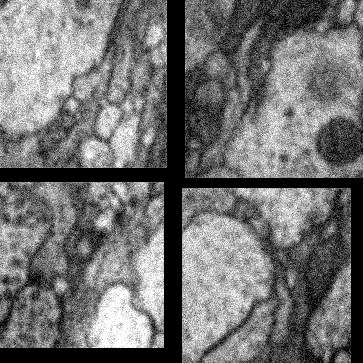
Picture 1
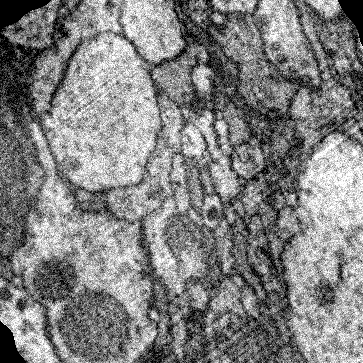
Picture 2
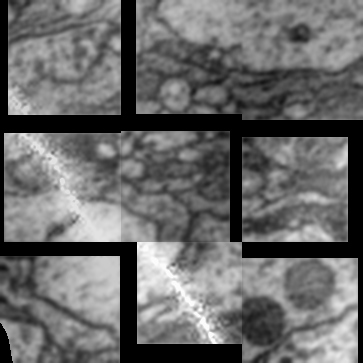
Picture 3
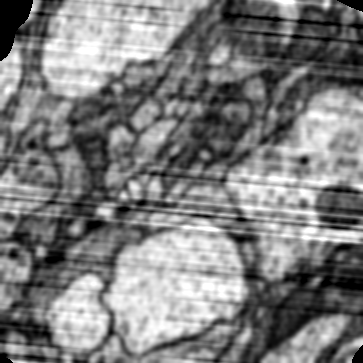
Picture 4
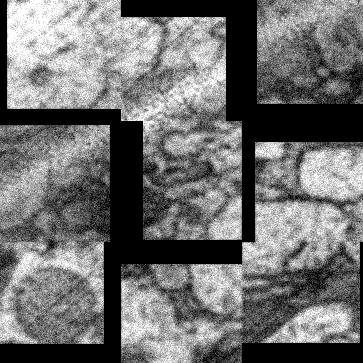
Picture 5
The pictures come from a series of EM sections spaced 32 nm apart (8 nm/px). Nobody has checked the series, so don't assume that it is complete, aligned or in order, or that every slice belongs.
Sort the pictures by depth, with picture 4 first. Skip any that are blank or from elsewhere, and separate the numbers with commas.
4, 1, 3, 2, 5

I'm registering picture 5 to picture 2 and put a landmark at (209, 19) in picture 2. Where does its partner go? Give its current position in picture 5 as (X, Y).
(321, 80)

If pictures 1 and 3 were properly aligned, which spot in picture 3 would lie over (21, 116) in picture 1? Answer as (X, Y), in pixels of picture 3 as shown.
(185, 11)

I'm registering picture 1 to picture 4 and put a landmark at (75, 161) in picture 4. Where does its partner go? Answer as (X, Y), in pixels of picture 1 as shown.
(57, 186)

